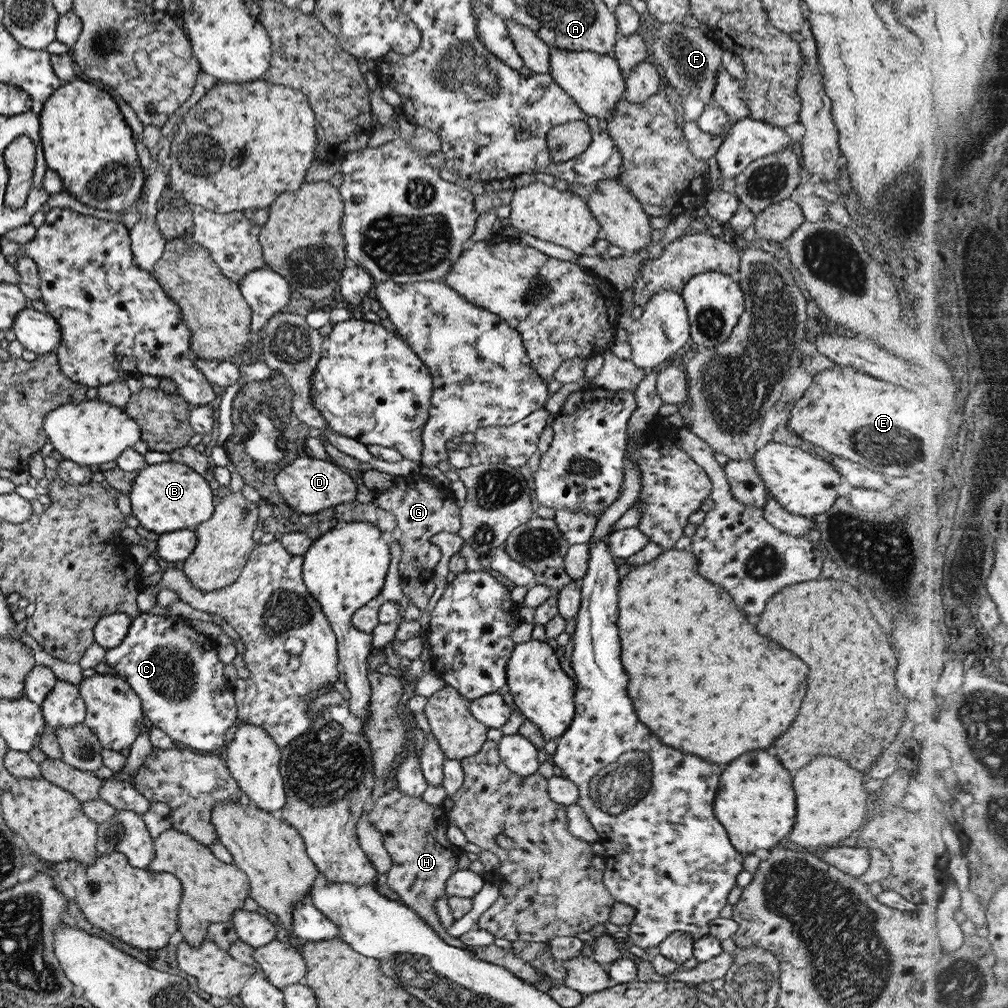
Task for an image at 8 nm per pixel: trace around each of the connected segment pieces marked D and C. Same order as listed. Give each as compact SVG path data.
M310 455L295 457L274 477L275 486L282 499L301 514L313 514L331 510L341 503L348 503L355 498L356 484L349 473L325 460Z
M139 612L131 619L125 638L113 648L105 650L104 662L137 695L146 723L160 728L175 745L208 753L217 751L225 744L225 731L237 719L233 682L223 677L221 669L224 664L217 658L213 639L195 631L184 619Z

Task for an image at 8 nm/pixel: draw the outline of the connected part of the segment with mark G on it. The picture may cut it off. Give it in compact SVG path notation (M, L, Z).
M418 472L410 476L393 476L391 487L374 493L371 502L395 517L395 528L387 538L399 545L401 556L398 571L401 578L430 580L441 554L439 548L431 544L429 539L439 532L457 533L460 527L459 506L450 491L426 482L426 478Z

